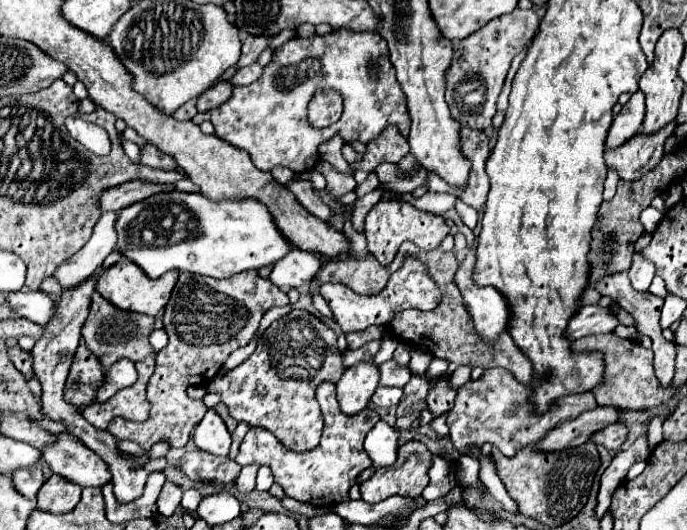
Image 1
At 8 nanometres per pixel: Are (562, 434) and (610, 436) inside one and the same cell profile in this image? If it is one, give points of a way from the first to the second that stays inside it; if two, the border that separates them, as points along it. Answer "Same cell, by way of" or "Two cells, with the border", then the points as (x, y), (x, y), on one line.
Two cells, with the border (591, 440), (595, 433), (602, 431), (605, 427), (619, 420)

